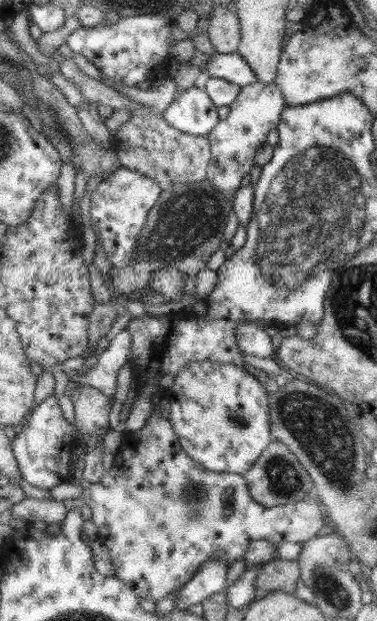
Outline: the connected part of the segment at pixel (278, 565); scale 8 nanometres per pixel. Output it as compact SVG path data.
M278 559L266 563L258 570L252 603L274 591L294 594L299 577L300 570L296 561Z

